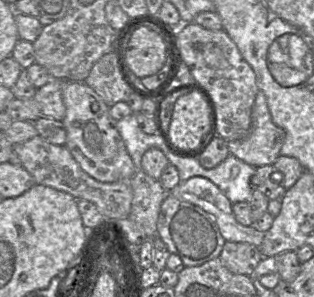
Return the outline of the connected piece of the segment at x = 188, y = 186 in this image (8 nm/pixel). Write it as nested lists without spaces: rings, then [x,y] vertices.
[[[200,176],[191,177],[181,181],[168,193],[197,205],[214,216],[220,233],[227,242],[250,243],[256,247],[261,245],[265,233],[253,226],[240,224],[233,213],[231,201],[209,179]]]

